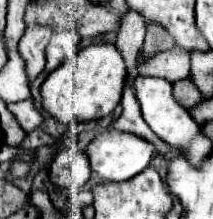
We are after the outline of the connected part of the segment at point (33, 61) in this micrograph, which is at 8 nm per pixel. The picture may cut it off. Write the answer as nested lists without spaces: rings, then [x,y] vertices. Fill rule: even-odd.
[[[29,26],[19,40],[19,52],[27,62],[29,80],[33,80],[45,68],[45,48],[55,30],[51,26]]]

